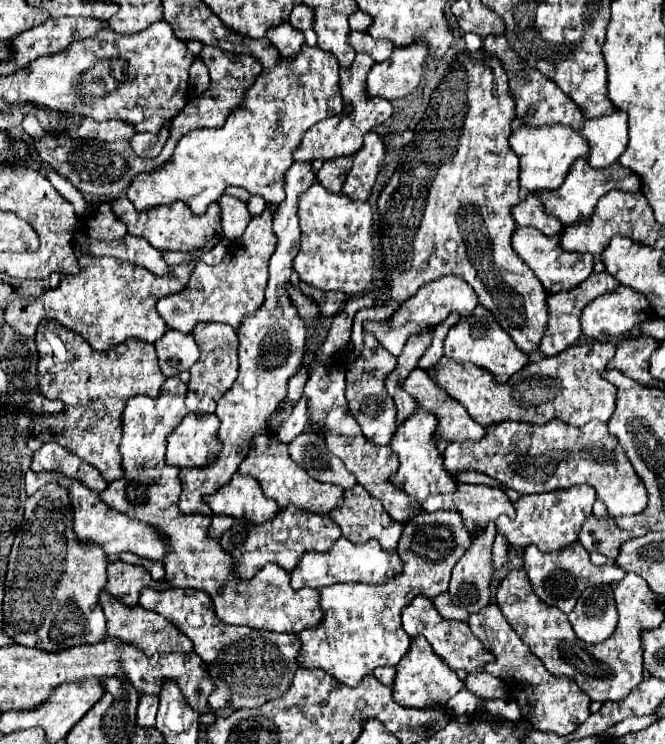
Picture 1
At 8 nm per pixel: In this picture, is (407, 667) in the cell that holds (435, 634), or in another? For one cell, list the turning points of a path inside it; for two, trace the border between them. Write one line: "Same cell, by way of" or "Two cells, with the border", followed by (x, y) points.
Two cells, with the border (411, 639), (416, 639), (422, 635), (430, 643), (432, 650), (452, 670), (456, 671)

